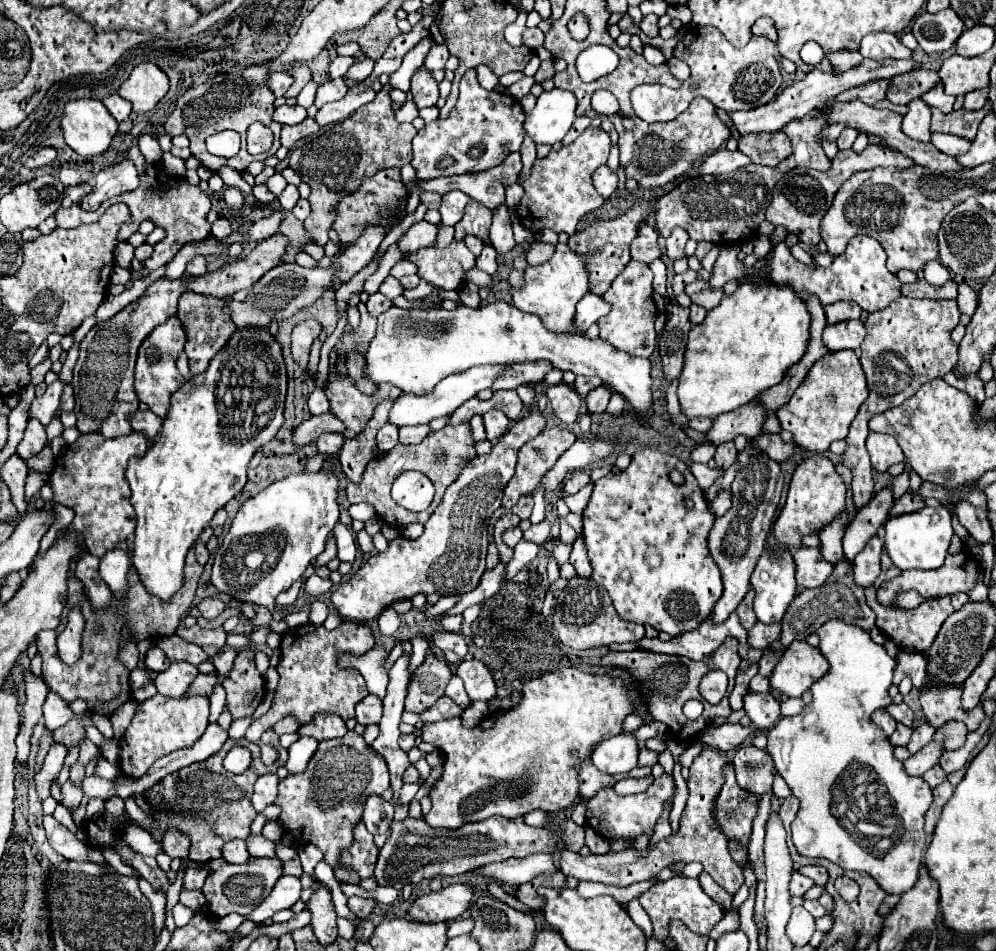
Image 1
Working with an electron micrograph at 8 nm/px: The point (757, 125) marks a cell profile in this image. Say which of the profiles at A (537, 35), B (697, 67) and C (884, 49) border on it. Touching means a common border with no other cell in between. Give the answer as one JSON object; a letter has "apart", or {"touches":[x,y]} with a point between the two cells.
{"A":"apart","B":{"touches":[753,108]},"C":{"touches":[888,58]}}

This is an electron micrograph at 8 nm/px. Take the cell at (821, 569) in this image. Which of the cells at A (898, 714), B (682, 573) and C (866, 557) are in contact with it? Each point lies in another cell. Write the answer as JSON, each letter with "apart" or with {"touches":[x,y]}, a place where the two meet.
{"A":"apart","B":"apart","C":"apart"}

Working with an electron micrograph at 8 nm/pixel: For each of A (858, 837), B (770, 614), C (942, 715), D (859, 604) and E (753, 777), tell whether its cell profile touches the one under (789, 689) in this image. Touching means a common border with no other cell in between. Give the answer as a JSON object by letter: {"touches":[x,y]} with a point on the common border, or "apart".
{"A":{"touches":[827,668]},"B":"apart","C":"apart","D":{"touches":[787,648]},"E":"apart"}

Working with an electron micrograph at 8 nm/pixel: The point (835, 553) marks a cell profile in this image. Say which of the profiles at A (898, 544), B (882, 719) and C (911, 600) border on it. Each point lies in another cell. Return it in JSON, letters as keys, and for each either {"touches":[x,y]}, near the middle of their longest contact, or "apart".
{"A":"apart","B":"apart","C":"apart"}

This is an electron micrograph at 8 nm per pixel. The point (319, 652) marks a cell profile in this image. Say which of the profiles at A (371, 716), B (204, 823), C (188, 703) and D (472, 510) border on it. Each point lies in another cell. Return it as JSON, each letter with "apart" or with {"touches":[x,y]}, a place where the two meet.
{"A":{"touches":[357,704]},"B":{"touches":[259,738]},"C":"apart","D":{"touches":[355,621]}}

